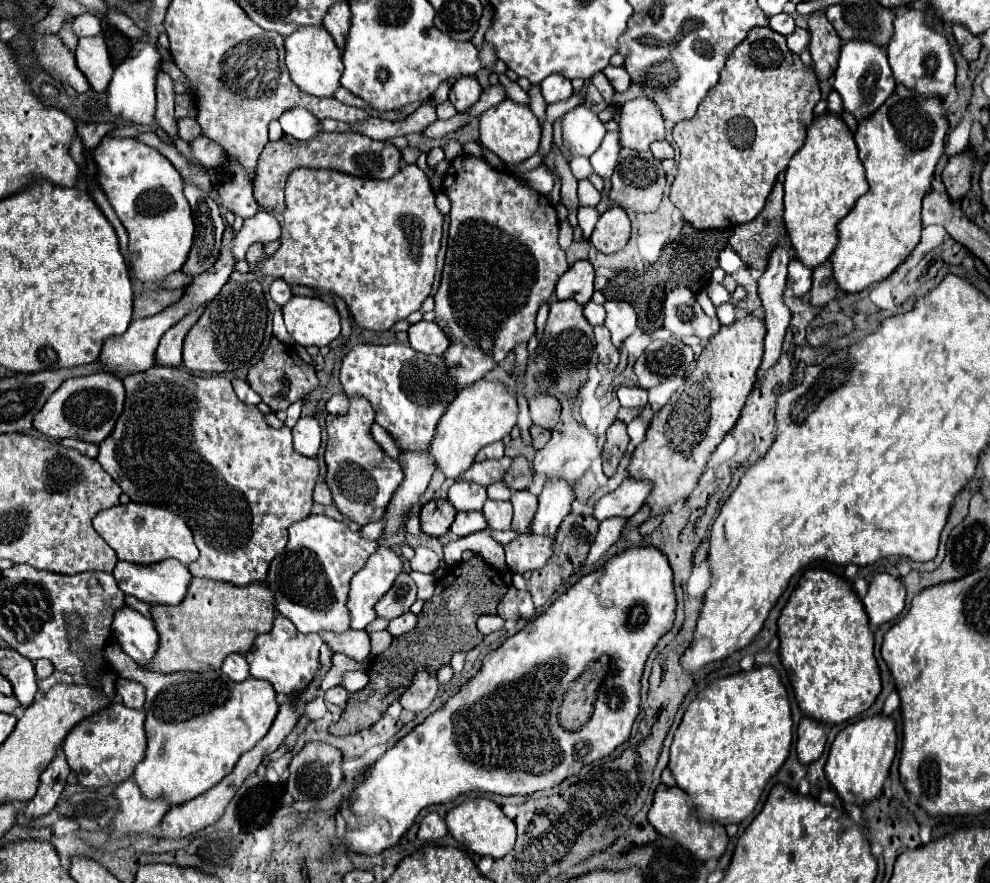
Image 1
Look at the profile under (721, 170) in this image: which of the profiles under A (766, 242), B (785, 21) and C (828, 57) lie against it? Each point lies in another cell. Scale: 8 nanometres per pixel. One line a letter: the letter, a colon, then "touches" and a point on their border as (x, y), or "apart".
A: touches (759, 211)
B: touches (776, 31)
C: touches (814, 74)

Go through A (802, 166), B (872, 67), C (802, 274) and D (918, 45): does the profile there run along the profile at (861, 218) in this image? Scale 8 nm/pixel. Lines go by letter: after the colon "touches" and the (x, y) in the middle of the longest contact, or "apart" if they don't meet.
A: touches (857, 199)
B: touches (880, 106)
C: apart
D: touches (918, 94)

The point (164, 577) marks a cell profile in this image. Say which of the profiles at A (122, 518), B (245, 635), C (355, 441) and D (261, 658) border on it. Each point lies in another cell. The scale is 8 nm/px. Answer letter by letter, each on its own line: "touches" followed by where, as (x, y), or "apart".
A: touches (154, 562)
B: touches (177, 603)
C: apart
D: apart

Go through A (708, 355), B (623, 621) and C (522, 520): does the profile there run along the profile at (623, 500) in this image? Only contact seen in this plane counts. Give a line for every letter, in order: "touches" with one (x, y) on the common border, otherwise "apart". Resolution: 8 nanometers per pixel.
A: touches (643, 479)
B: apart
C: apart

